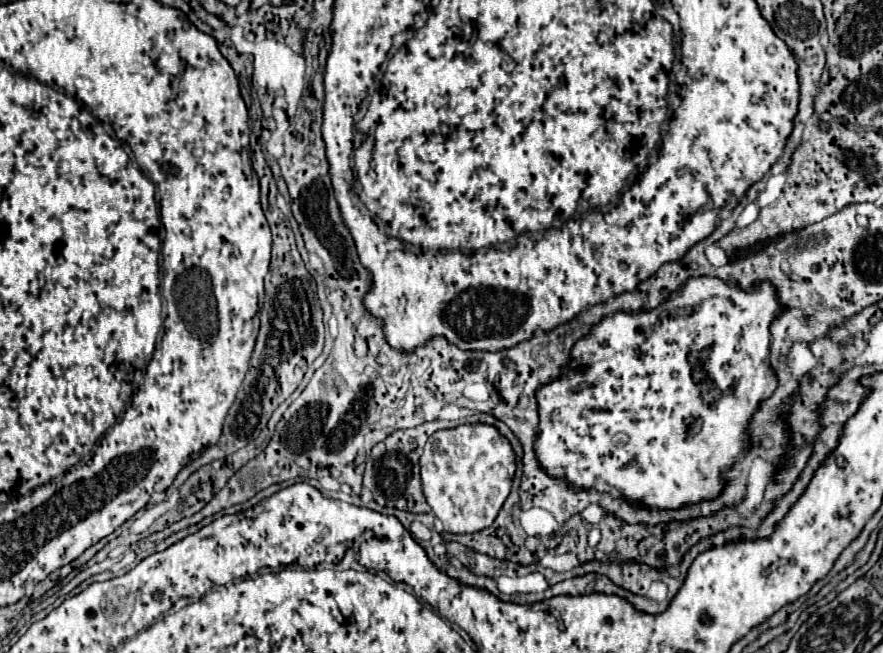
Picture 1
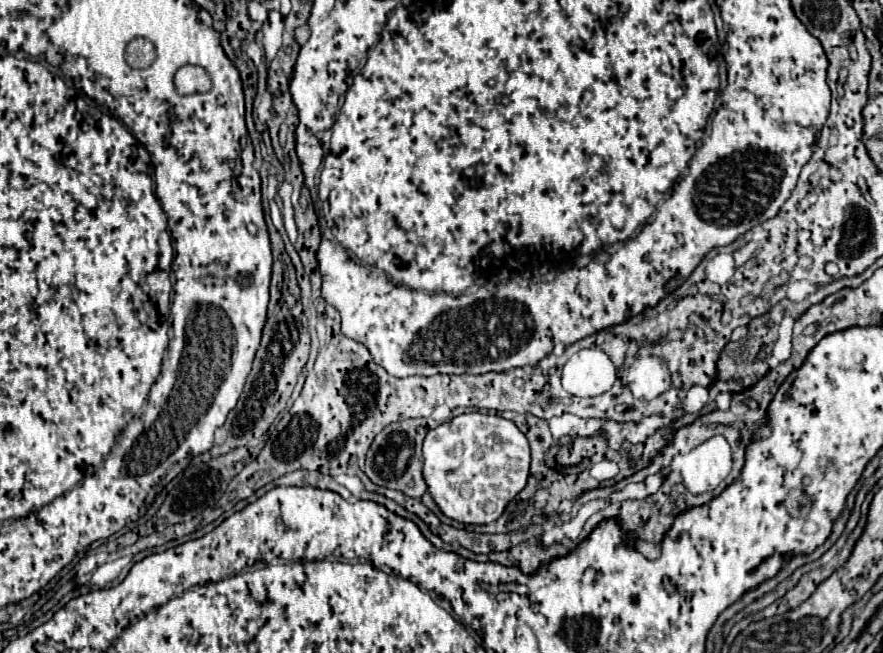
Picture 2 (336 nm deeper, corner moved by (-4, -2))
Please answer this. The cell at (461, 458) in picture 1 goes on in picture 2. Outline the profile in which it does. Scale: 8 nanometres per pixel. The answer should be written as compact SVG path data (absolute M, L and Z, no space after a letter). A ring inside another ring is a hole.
M465 413L427 433L423 477L439 509L461 523L495 521L507 503L527 485L529 443L513 421L495 413Z

